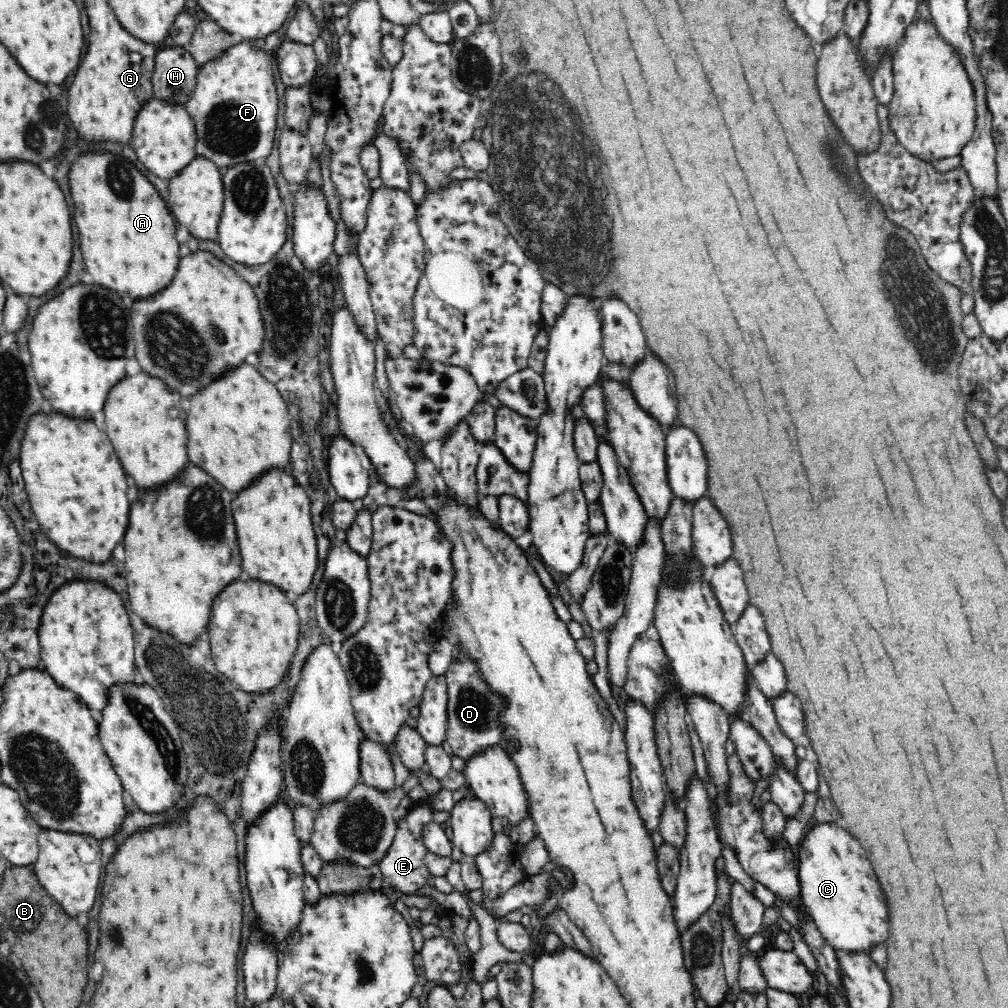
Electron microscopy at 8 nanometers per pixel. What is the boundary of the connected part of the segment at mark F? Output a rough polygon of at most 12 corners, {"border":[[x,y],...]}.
{"border":[[242,41],[200,68],[183,105],[197,156],[268,158],[274,70]]}

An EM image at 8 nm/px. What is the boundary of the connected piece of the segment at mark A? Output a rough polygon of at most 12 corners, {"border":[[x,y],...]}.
{"border":[[124,158],[70,186],[94,282],[132,300],[180,262],[177,221]]}

